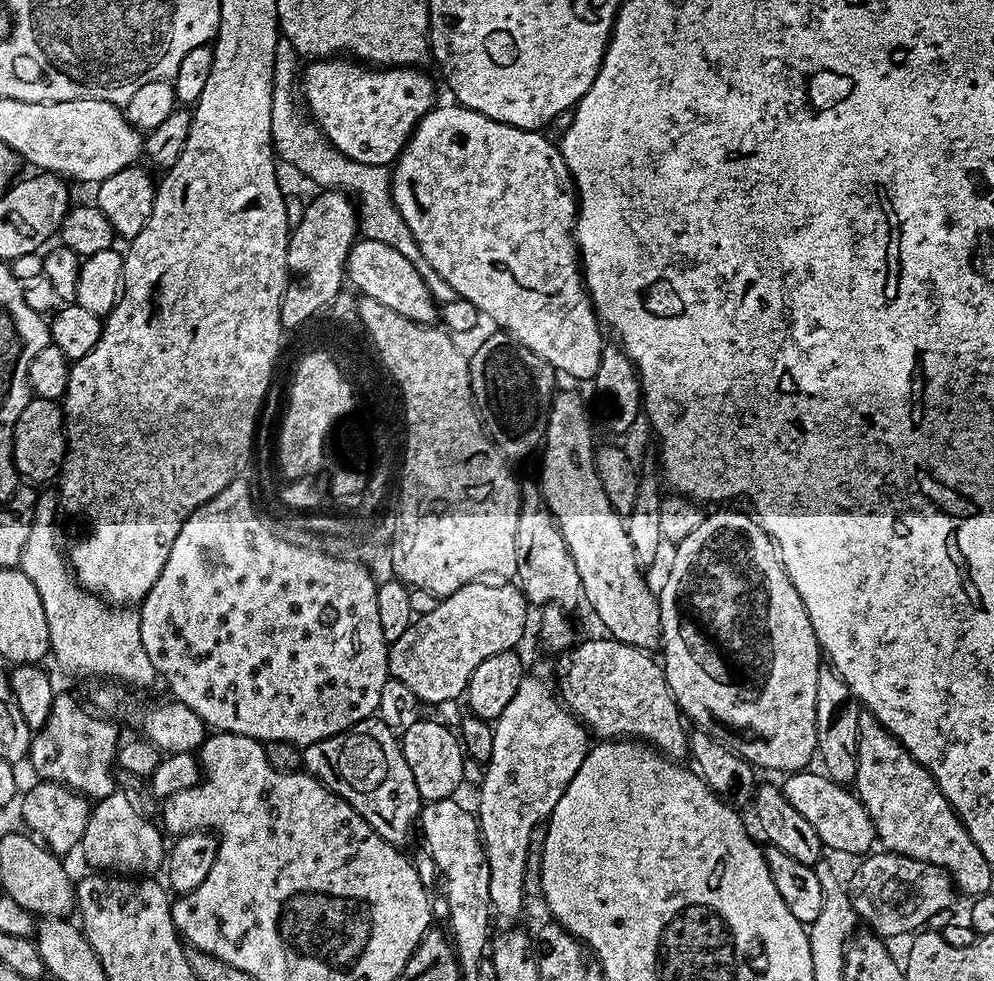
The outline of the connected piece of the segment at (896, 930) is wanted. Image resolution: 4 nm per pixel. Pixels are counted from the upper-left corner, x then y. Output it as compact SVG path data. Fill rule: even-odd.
M876 850L865 855L859 861L856 873L852 876L852 881L847 881L846 887L848 897L852 899L852 905L857 917L869 924L871 931L881 938L888 936L904 936L915 934L935 918L939 912L944 912L952 904L952 892L954 885L951 876L943 868L934 866L930 862L922 862L918 858L906 858L897 852L887 850Z

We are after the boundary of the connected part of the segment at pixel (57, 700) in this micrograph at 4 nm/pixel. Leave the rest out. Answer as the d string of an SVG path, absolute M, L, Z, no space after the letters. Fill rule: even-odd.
M68 692L53 695L50 718L46 718L41 728L35 729L26 760L32 763L40 780L64 784L95 802L117 791L113 768L122 735L111 719L85 708Z

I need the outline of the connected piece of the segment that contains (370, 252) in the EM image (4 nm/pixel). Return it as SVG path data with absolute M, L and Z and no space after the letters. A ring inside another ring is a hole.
M365 238L357 239L348 251L346 280L360 291L361 297L369 296L390 310L398 310L406 318L419 324L435 325L438 320L438 304L433 300L426 282L418 274L408 258L404 258L393 246Z

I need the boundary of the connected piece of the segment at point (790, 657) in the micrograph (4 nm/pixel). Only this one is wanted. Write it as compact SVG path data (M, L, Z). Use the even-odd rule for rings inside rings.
M724 506L721 512L708 512L702 526L694 530L682 542L675 545L672 556L672 565L668 568L668 577L664 585L658 588L660 602L660 644L664 648L662 663L666 682L670 686L672 696L676 700L681 713L689 721L696 723L697 729L711 732L717 740L730 745L744 760L749 760L757 769L773 768L779 774L791 774L807 769L808 764L817 755L816 751L816 703L818 702L818 674L822 667L822 653L820 643L814 634L814 626L810 622L810 614L806 614L806 606L794 590L794 582L784 569L780 561L780 554L776 544L768 536L768 531L763 528L755 515L744 512L735 512L735 507Z

